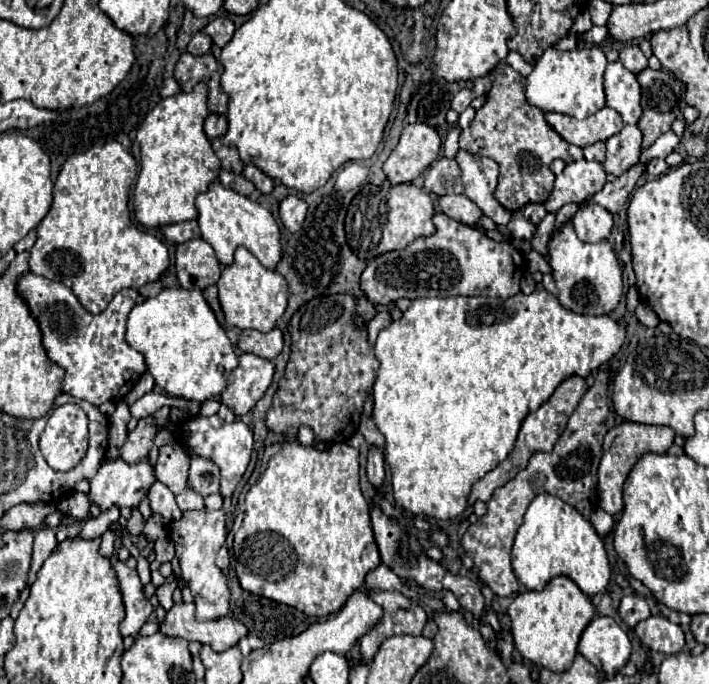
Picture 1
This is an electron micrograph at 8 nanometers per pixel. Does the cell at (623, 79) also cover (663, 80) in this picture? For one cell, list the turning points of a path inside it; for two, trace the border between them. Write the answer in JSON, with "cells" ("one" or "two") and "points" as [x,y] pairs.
{"cells":"two","points":[[637,76],[637,81],[641,86],[642,105],[642,115],[637,124]]}

